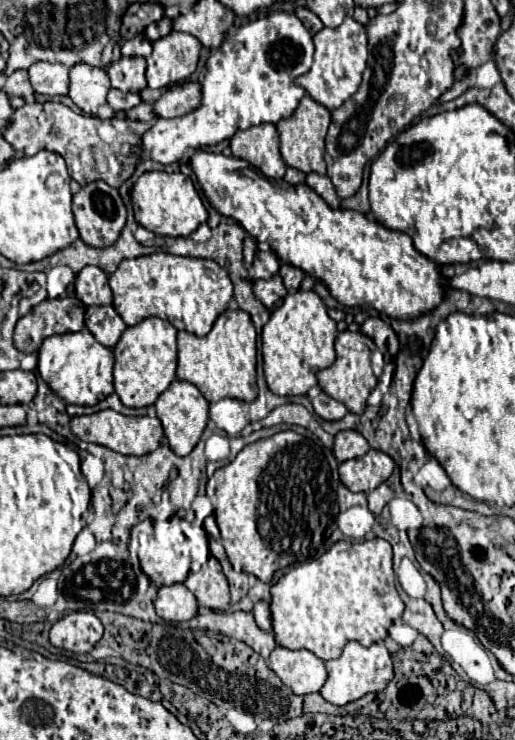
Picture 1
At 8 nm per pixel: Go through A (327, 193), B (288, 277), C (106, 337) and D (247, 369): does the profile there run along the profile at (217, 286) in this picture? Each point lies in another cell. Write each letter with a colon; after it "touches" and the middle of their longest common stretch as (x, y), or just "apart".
A: apart
B: apart
C: touches (119, 315)
D: touches (210, 329)

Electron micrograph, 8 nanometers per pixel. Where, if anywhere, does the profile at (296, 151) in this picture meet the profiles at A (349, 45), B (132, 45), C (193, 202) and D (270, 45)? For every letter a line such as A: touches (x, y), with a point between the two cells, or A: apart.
A: touches (318, 102)
B: apart
C: apart
D: touches (294, 110)

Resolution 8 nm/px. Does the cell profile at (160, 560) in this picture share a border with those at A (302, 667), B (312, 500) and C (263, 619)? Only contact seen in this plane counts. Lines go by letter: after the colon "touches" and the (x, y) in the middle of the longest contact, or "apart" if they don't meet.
A: apart
B: touches (215, 518)
C: apart

